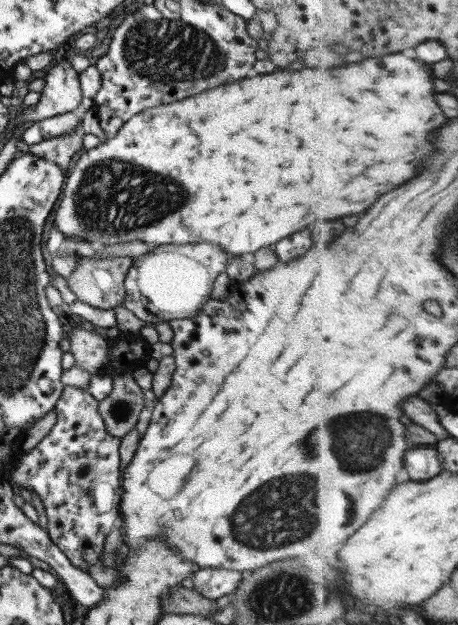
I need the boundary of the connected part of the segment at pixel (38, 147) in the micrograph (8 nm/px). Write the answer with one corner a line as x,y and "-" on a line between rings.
78,126
78,128
72,128
67,134
28,145
23,150
30,152
37,158
56,164
60,170
63,170
62,173
66,174
71,156
82,147
81,138
83,135
83,129

